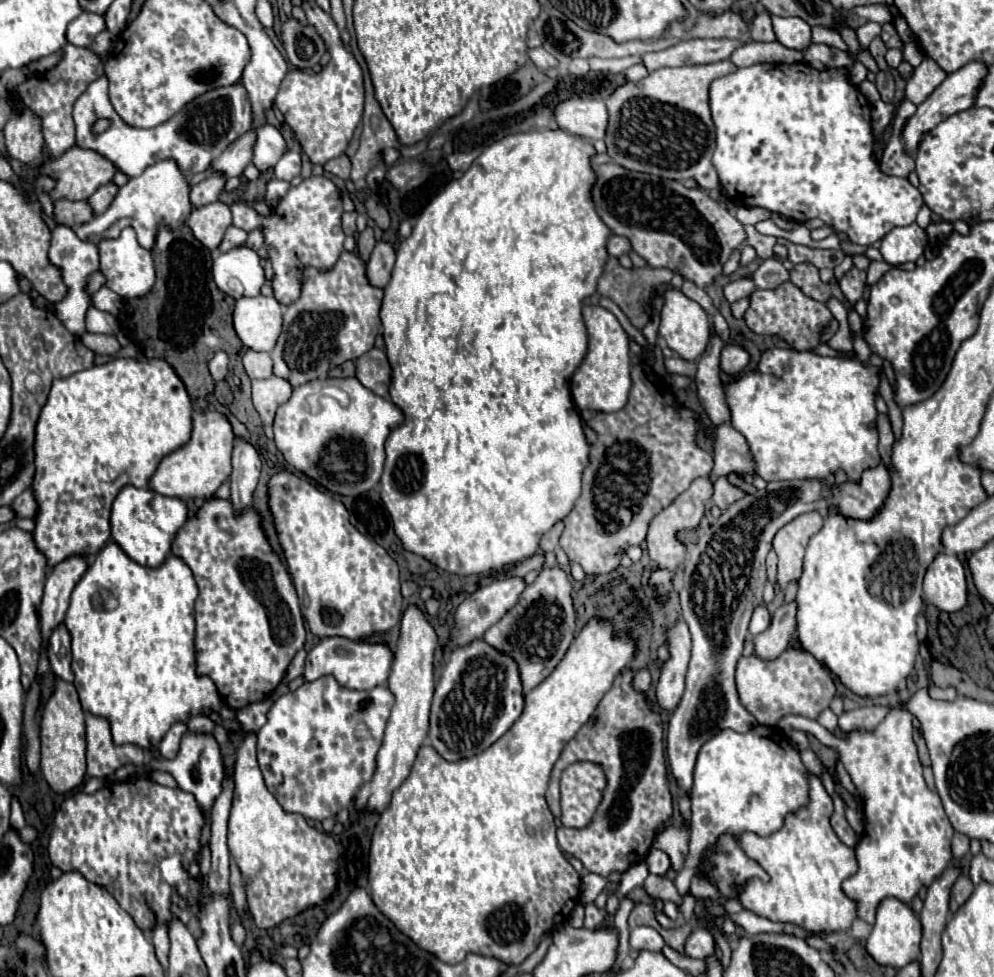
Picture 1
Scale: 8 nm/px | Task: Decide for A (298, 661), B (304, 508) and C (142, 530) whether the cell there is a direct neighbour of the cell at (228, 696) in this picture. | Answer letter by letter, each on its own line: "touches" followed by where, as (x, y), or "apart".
A: touches (290, 663)
B: touches (295, 591)
C: touches (176, 535)

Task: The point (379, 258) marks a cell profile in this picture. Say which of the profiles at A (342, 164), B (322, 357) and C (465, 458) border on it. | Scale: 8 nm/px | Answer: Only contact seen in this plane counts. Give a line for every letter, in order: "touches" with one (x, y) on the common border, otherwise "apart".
A: apart
B: touches (368, 278)
C: touches (395, 257)

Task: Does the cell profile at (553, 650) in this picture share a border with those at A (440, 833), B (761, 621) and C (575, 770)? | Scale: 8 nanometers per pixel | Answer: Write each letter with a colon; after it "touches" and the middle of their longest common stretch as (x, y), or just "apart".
A: touches (554, 667)
B: apart
C: apart

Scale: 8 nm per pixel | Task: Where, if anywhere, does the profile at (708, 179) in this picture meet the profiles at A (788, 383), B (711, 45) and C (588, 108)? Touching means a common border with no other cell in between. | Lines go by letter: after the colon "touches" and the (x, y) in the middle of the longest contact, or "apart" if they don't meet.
A: apart
B: touches (689, 64)
C: touches (607, 118)

